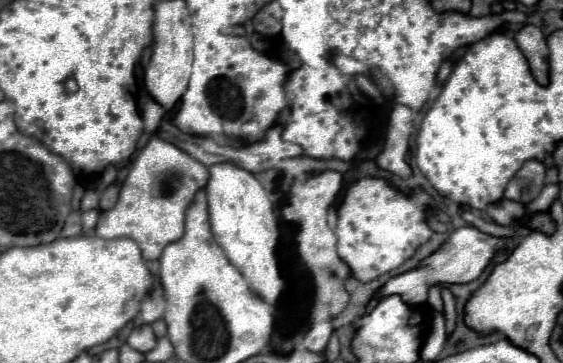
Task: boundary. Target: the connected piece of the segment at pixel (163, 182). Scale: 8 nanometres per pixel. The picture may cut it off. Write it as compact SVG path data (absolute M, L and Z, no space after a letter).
M152 135L148 145L132 163L132 169L122 183L118 203L112 209L100 213L94 233L102 239L134 239L142 251L144 261L154 261L168 243L182 237L184 211L194 193L206 185L206 179L208 169L202 167L202 163L192 159L176 145Z

